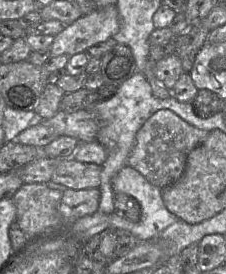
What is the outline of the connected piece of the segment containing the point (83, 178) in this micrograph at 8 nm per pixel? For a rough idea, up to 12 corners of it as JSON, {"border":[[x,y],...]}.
{"border":[[73,158],[57,164],[51,181],[67,189],[99,189],[100,165]]}

